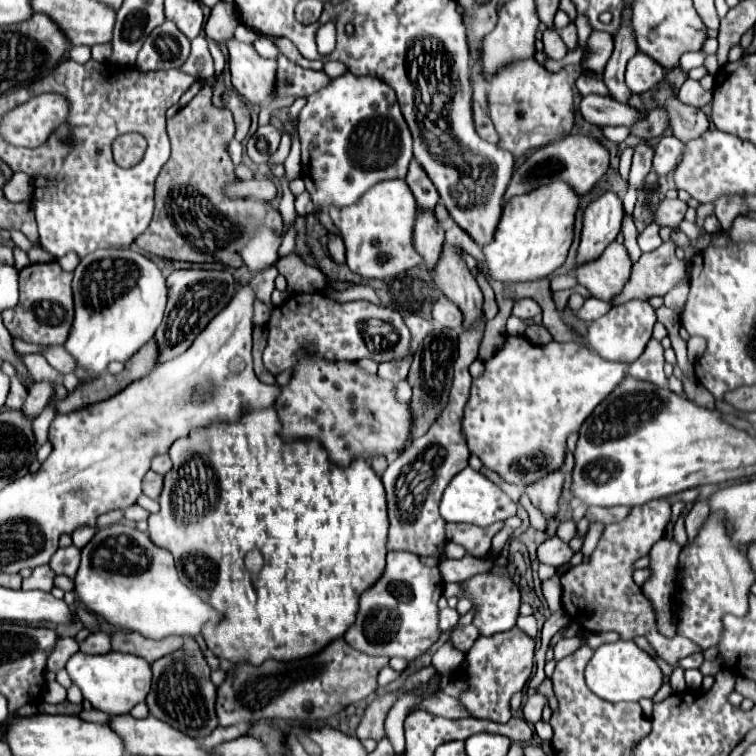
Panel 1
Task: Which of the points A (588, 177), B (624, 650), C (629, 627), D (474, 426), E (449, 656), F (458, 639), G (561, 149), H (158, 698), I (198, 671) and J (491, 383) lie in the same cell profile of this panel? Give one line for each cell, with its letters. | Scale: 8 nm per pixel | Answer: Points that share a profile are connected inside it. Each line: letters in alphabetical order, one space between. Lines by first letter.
A G
B
C
D J
E
F
H I

